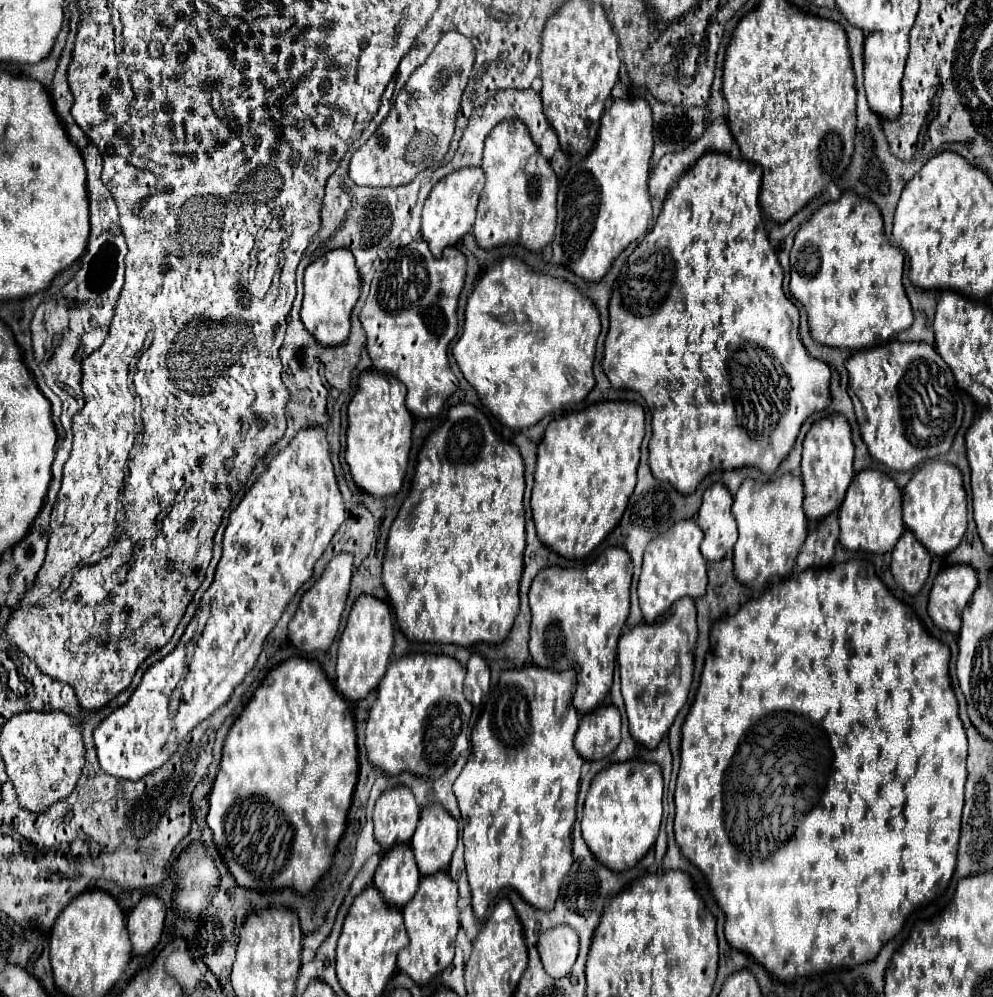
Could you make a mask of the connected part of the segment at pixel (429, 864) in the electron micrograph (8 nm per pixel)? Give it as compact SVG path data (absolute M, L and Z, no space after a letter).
M427 805L421 809L417 831L411 839L411 849L421 875L447 871L447 863L457 845L457 821L441 807Z

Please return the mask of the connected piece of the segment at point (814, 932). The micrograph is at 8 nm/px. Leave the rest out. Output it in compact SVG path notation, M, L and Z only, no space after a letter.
M851 559L851 561L839 563L833 567L827 567L827 569L801 571L797 575L797 579L789 577L787 581L779 583L773 591L763 593L759 599L743 603L737 613L727 615L725 619L719 619L713 623L711 649L709 649L707 659L705 659L701 683L699 683L695 701L687 713L687 719L683 723L681 769L679 769L679 777L677 777L677 789L675 789L675 839L677 839L677 845L683 853L683 857L687 857L707 877L709 887L713 891L713 897L725 913L725 937L727 937L727 941L733 947L737 947L739 951L753 955L755 961L759 965L763 965L765 971L771 973L773 977L777 977L779 981L793 981L797 977L811 977L811 975L823 973L827 967L855 967L859 963L867 963L867 961L875 959L875 955L881 951L881 947L901 931L907 915L915 907L925 905L925 903L933 901L937 895L945 893L949 879L955 871L955 857L957 857L963 803L965 803L963 787L965 787L965 777L967 777L967 771L965 771L967 737L965 737L963 723L959 719L959 707L957 707L955 693L951 689L947 665L949 665L949 647L941 645L939 641L929 639L929 635L925 633L915 611L909 609L907 605L903 605L899 599L895 599L889 593L889 589L883 585L883 581L875 575L875 571L869 569L865 565L865 561L861 561L861 559Z

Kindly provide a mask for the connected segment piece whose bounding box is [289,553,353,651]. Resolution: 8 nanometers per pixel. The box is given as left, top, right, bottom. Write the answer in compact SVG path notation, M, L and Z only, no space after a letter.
M341 553L333 557L317 583L303 595L299 611L289 621L289 639L301 651L327 651L339 631L339 619L345 609L345 599L349 595L349 583L353 575L353 555Z

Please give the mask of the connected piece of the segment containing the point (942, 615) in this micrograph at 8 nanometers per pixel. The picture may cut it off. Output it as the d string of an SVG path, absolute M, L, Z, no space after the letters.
M951 565L937 575L929 593L929 615L939 629L959 633L961 613L971 601L977 583L977 573L971 565Z

